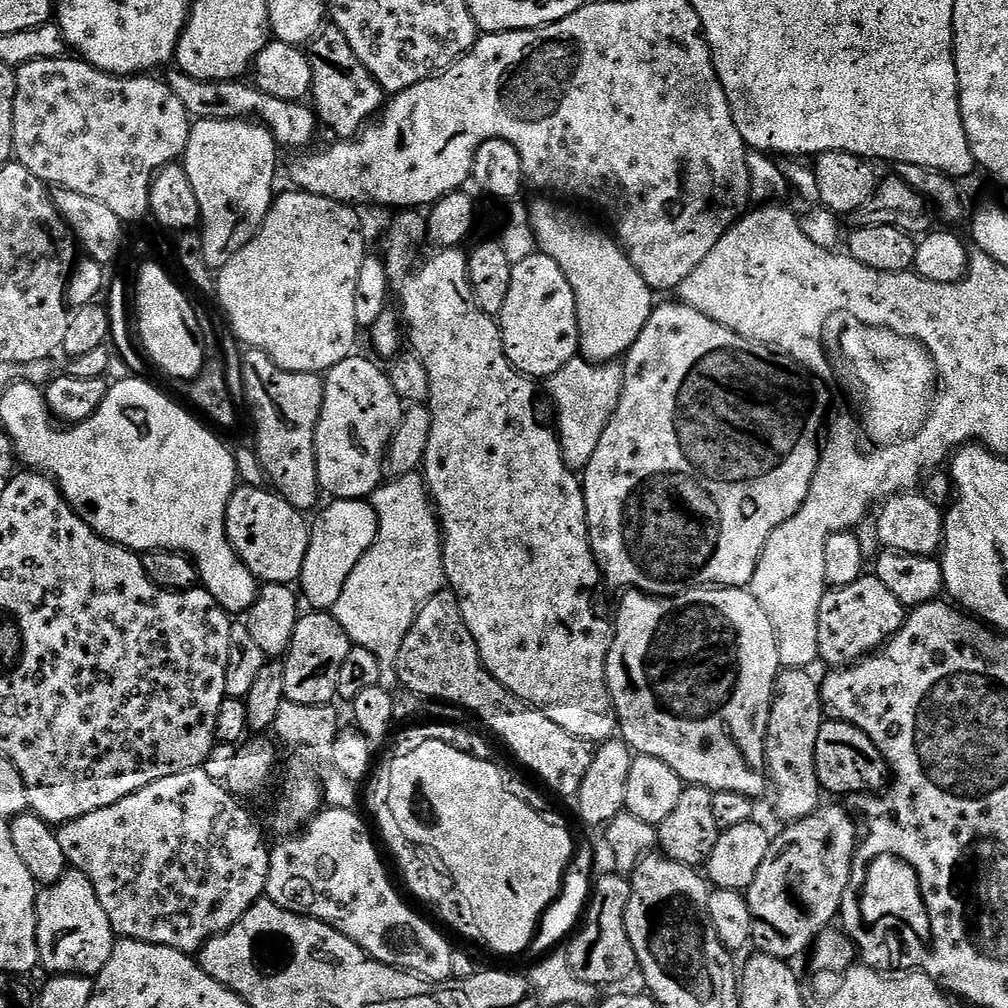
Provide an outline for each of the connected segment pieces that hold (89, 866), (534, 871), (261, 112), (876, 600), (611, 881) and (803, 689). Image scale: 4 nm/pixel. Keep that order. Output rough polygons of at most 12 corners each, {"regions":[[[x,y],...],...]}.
{"regions":[[[203,767],[55,829],[117,937],[196,954],[270,844]],[[427,740],[392,809],[527,953],[574,843],[499,763]],[[240,80],[166,82],[196,120],[259,118],[277,145],[307,149],[318,117]],[[874,574],[825,591],[820,660],[859,664],[904,625]],[[627,875],[595,877],[566,949],[576,977],[616,984],[638,968]],[[781,671],[764,763],[776,812],[795,822],[821,807],[817,677]]]}

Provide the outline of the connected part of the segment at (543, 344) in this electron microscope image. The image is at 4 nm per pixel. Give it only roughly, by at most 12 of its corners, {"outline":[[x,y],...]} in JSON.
{"outline":[[554,258],[512,265],[506,358],[547,378],[577,359],[576,295]]}

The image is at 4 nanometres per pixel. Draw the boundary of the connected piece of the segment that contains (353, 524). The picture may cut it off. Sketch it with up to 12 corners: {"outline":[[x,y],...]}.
{"outline":[[367,499],[337,500],[311,525],[298,581],[330,610],[378,534]]}

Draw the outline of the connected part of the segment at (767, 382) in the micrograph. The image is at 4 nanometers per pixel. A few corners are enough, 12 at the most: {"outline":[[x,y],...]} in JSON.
{"outline":[[657,303],[582,469],[605,581],[744,588],[822,420]]}

